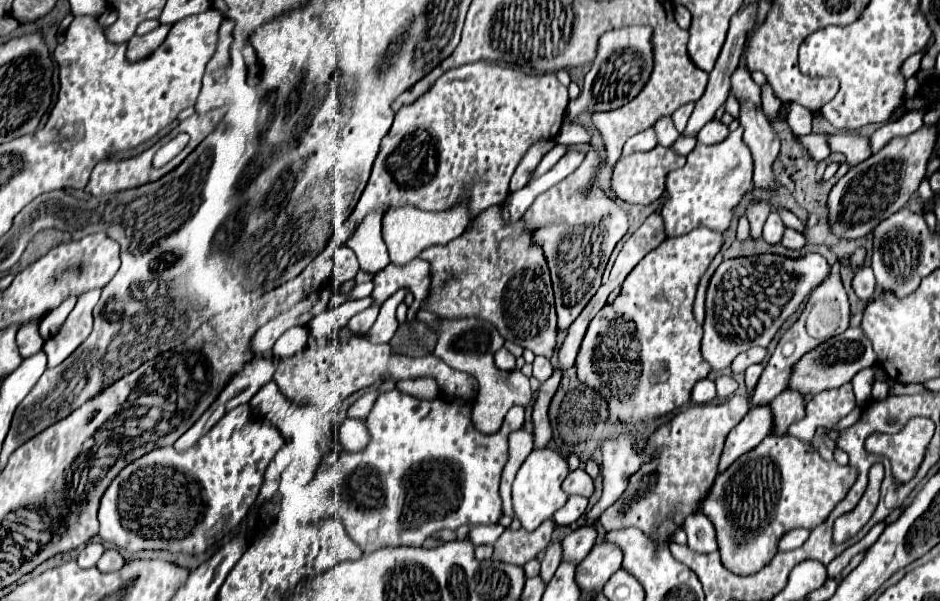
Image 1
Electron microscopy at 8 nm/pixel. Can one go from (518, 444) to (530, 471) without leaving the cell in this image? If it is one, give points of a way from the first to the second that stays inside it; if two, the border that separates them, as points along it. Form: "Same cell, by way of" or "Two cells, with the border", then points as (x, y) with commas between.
Two cells, with the border (514, 516), (512, 485), (519, 468), (534, 449)

